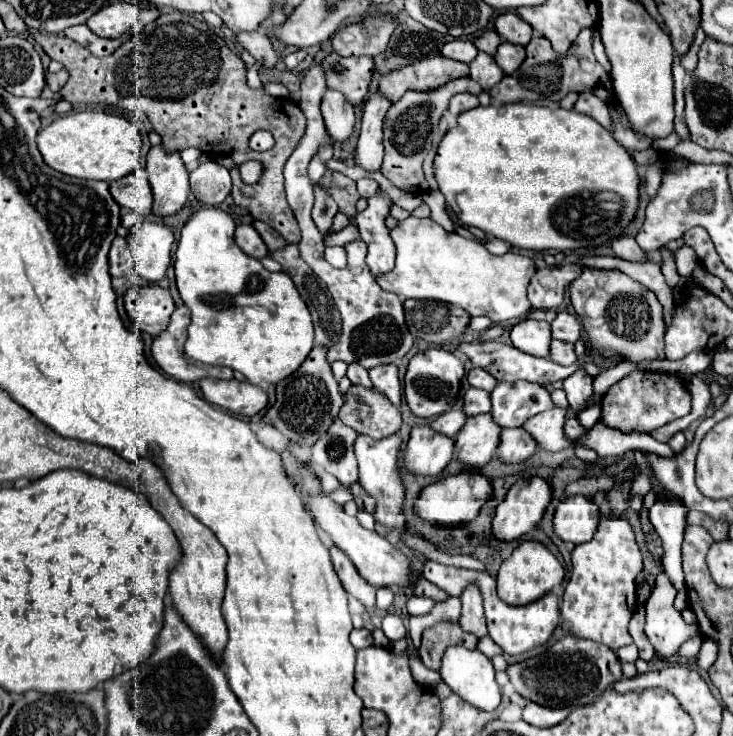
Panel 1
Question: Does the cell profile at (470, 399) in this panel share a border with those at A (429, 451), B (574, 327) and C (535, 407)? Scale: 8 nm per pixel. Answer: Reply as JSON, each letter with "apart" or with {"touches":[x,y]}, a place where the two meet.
{"A":"apart","B":"apart","C":{"touches":[490,402]}}

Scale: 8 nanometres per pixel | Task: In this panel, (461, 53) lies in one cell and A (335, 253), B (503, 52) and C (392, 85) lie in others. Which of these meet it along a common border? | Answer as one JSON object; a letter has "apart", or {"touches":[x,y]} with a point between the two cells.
{"A":"apart","B":"apart","C":{"touches":[454,59]}}

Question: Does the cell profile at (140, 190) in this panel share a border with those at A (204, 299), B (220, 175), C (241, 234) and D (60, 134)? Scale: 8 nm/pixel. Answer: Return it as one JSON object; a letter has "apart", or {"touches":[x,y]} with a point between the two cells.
{"A":"apart","B":"apart","C":"apart","D":{"touches":[126,174]}}

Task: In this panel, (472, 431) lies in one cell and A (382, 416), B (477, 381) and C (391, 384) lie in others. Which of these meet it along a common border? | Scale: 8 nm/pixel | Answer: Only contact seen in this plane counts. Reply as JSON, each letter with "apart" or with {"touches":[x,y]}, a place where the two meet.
{"A":"apart","B":"apart","C":"apart"}

